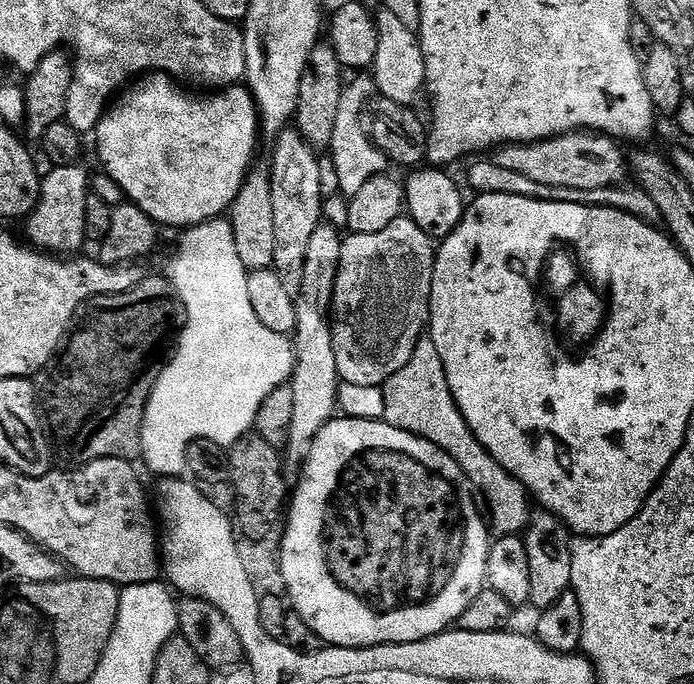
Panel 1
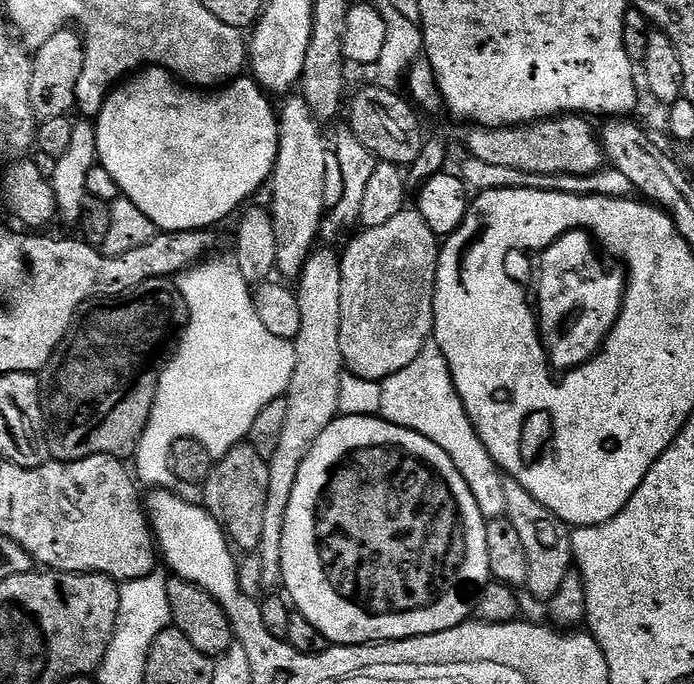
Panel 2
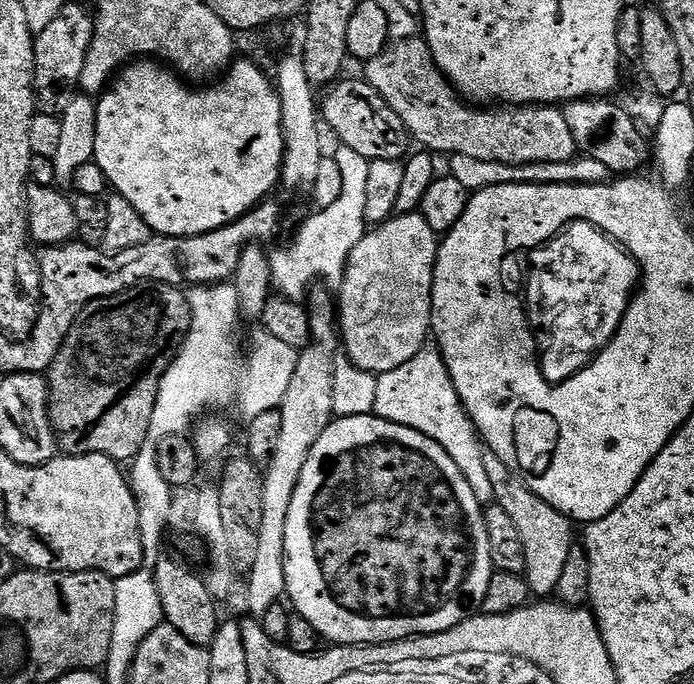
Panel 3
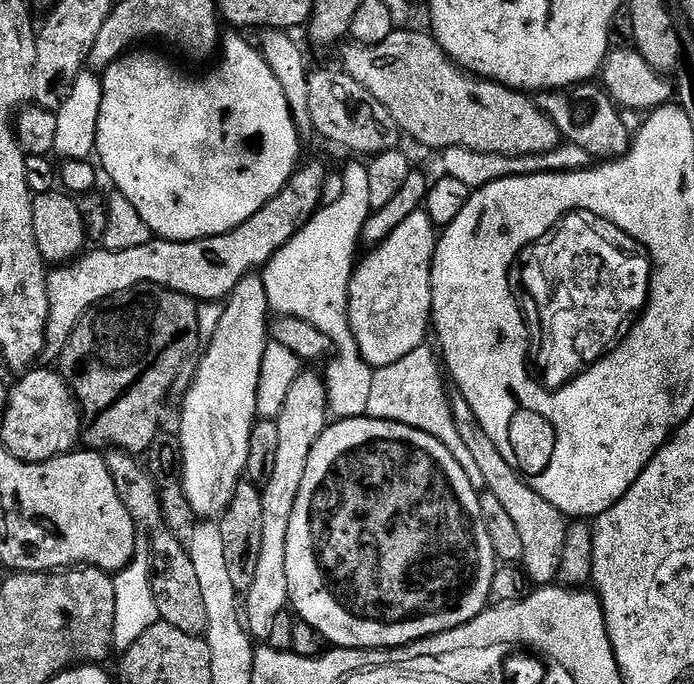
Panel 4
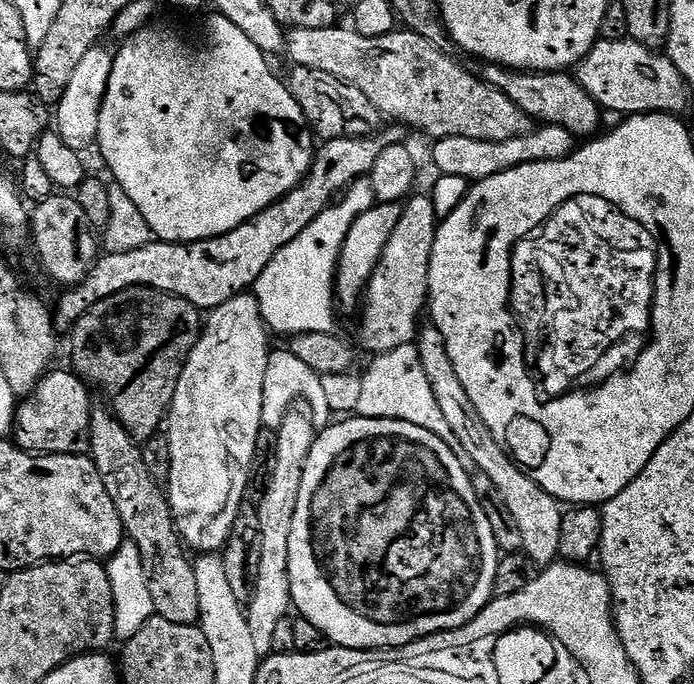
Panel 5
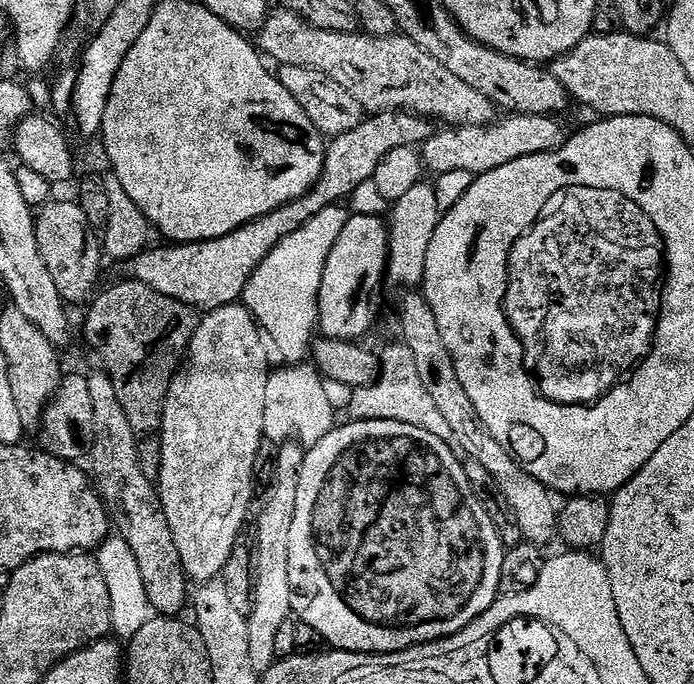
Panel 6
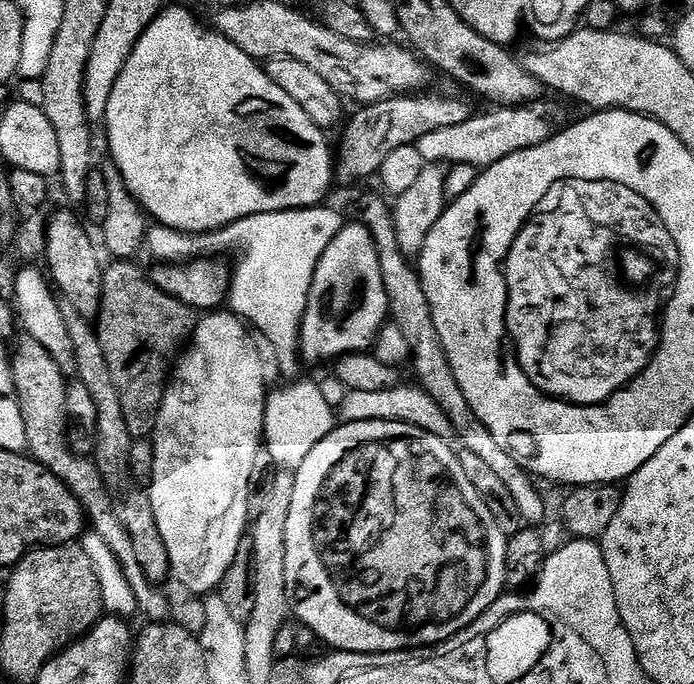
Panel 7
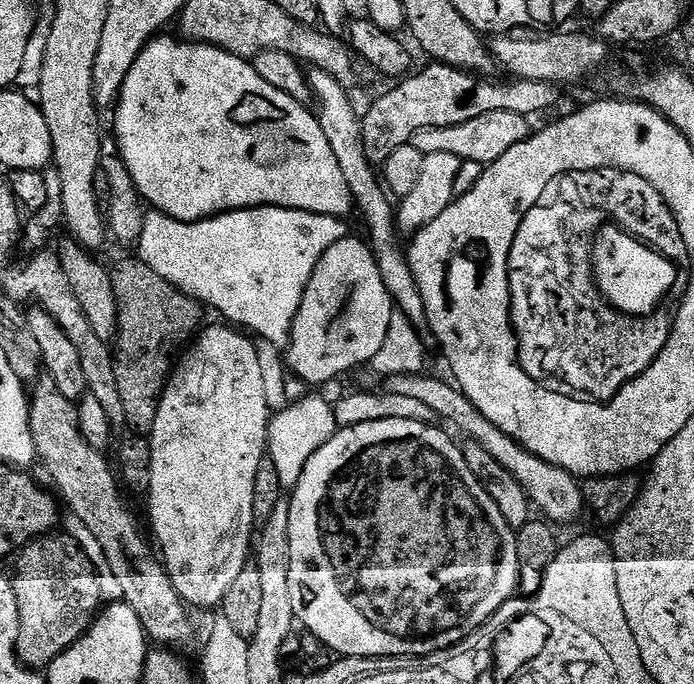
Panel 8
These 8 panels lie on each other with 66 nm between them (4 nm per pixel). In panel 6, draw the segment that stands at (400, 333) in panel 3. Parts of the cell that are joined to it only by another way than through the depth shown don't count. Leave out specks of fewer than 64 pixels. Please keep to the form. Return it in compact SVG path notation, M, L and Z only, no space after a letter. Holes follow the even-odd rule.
M421 182L398 198L392 205L392 220L388 234L388 267L386 276L396 284L405 284L408 290L423 285L426 270L426 250L430 250L430 241L434 230L438 230L442 213L438 208L437 195L431 183Z

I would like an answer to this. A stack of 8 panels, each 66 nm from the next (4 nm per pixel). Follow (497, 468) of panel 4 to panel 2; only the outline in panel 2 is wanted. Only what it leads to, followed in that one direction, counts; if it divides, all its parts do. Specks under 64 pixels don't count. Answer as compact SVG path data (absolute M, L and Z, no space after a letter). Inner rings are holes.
M505 479L504 489L508 503L507 515L514 530L518 530L518 535L522 538L522 546L526 550L528 563L526 592L541 602L550 601L554 598L554 594L558 594L562 582L574 568L572 532L569 525L559 520L546 506L542 506L542 502L538 502L538 498L534 498L534 494L526 491L516 480Z

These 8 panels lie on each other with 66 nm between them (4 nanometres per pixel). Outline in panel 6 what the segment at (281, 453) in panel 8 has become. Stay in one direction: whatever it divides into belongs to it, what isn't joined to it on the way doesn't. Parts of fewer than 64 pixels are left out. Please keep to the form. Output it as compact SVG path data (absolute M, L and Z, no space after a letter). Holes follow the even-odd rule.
M308 362L280 366L277 372L275 369L269 375L268 389L266 390L267 439L273 440L278 446L285 442L296 441L299 441L301 445L311 446L332 432L338 416L332 410L329 399L326 398L324 380L324 377Z

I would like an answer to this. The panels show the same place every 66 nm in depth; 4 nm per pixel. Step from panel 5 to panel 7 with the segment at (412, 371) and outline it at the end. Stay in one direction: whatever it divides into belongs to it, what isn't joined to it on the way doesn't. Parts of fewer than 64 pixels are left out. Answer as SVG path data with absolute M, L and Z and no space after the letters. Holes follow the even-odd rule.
M329 376L325 381L322 380L319 385L323 398L332 409L338 410L339 419L345 424L385 420L386 422L402 422L425 428L430 434L440 436L447 441L451 441L456 436L456 428L445 412L440 409L440 404L434 402L434 398L430 398L430 394L419 386L413 386L413 388L397 386L386 390L377 390L374 394L370 394L366 390L348 392L345 384L335 376Z

